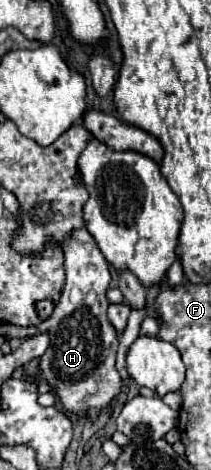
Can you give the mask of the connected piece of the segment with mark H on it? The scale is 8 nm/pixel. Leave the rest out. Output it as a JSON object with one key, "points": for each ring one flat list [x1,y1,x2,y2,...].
{"points":[[76,230,64,244,64,272,66,282,54,308,50,320,44,320,38,330,50,332,50,346,42,356,40,370,44,380,52,386,66,410,86,416,98,416,104,406,108,406,122,388,120,374,116,370,118,352,118,332,110,324,106,310,106,290,110,284,110,266,90,232]]}

